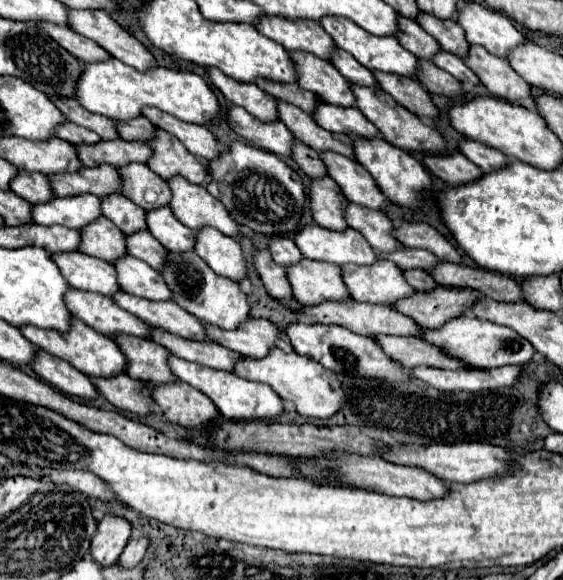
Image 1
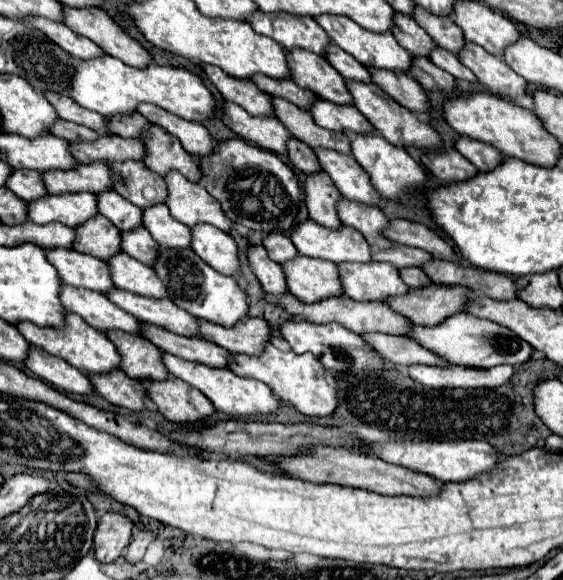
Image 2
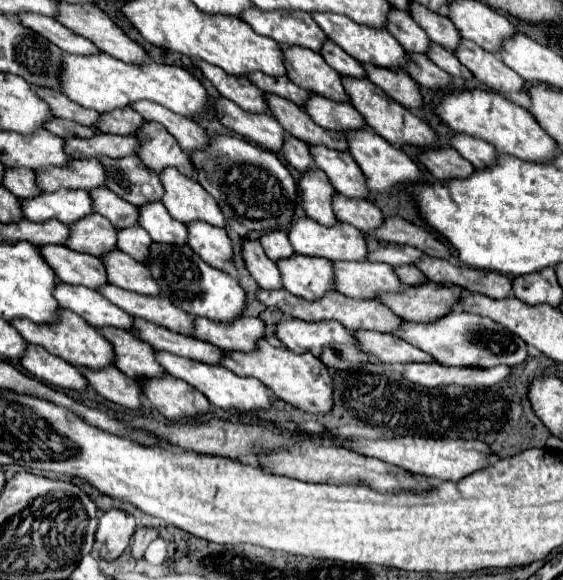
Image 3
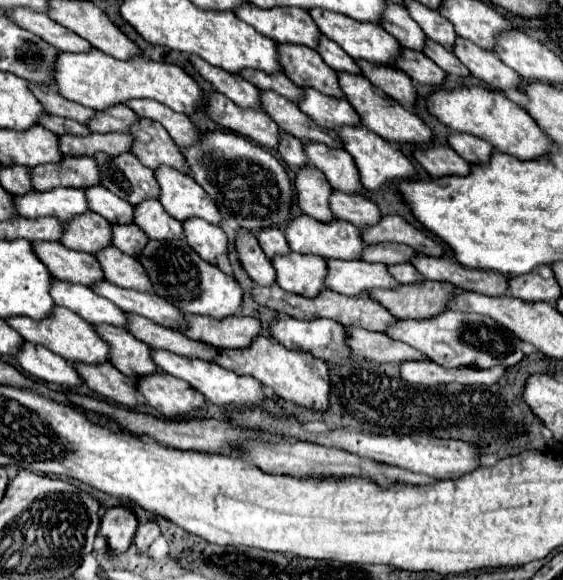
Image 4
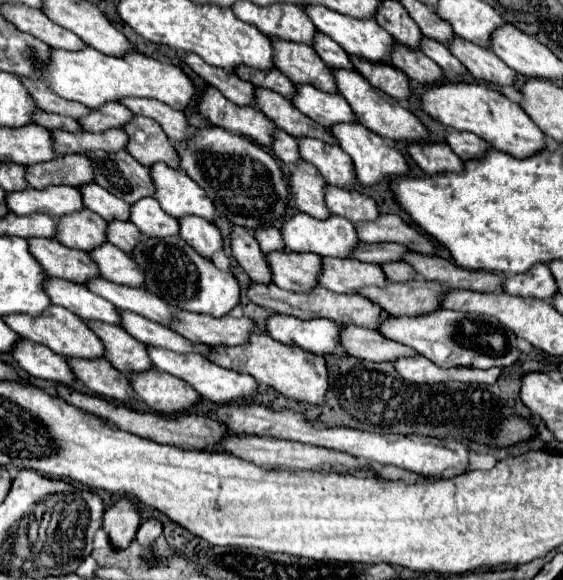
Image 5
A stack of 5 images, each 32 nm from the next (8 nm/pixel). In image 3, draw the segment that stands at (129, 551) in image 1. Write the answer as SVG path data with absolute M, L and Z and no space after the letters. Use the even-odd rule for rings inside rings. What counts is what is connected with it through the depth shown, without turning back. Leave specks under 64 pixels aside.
M152 526L138 528L136 534L134 534L134 538L132 538L132 544L128 548L130 550L130 556L132 558L142 558L144 552L146 552L146 548L148 548L148 544L152 540L156 540L156 538L158 538L158 530L156 528L152 528Z

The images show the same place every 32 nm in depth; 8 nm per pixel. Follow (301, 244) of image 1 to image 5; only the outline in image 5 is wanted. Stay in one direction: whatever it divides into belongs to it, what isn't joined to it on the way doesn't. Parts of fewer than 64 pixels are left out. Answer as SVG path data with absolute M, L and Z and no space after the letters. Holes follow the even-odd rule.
M298 212L286 224L282 226L282 236L284 242L290 250L294 252L312 252L318 256L334 256L334 258L354 258L354 250L358 248L360 240L356 234L356 228L352 222L340 218L340 216L330 216L328 220L316 220L308 214Z

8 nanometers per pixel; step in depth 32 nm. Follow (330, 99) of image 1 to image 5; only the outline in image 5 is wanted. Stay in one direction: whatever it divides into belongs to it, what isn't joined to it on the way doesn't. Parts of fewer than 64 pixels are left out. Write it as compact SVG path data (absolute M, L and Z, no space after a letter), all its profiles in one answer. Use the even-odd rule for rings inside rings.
M272 40L276 48L276 68L282 70L294 84L310 84L326 94L338 94L332 70L320 60L314 48Z

